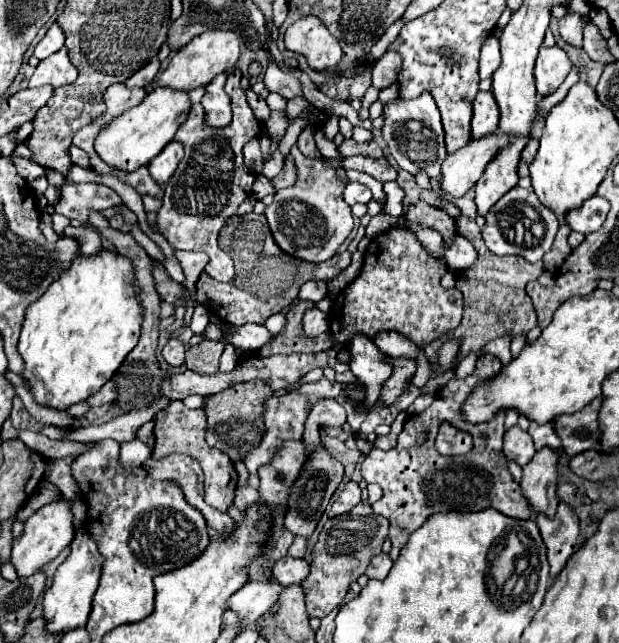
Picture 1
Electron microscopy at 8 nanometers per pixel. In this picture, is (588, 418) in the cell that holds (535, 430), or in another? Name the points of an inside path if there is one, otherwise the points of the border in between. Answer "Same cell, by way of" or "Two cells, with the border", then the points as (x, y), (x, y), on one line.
Two cells, with the border (553, 422), (553, 427), (555, 428), (556, 434), (560, 437), (561, 440), (561, 452)

